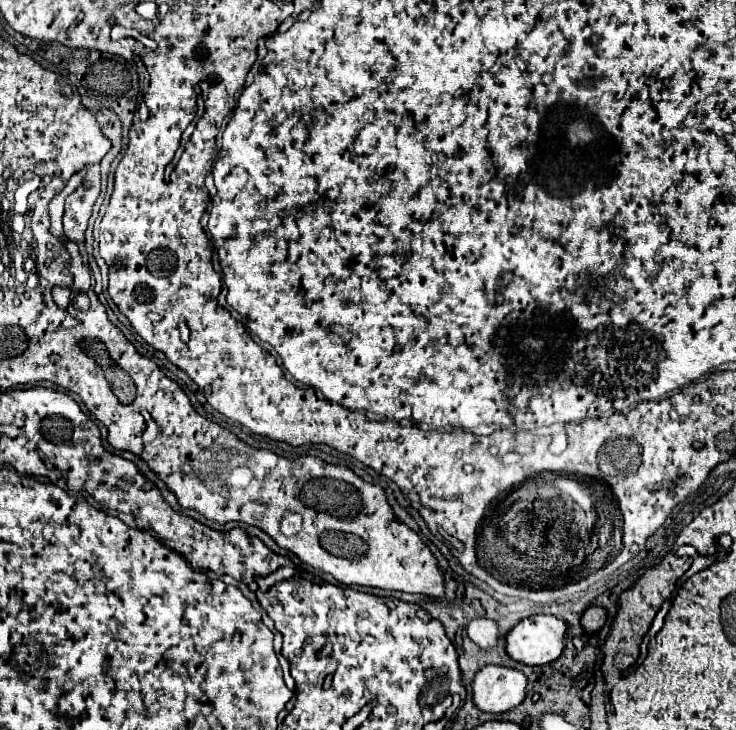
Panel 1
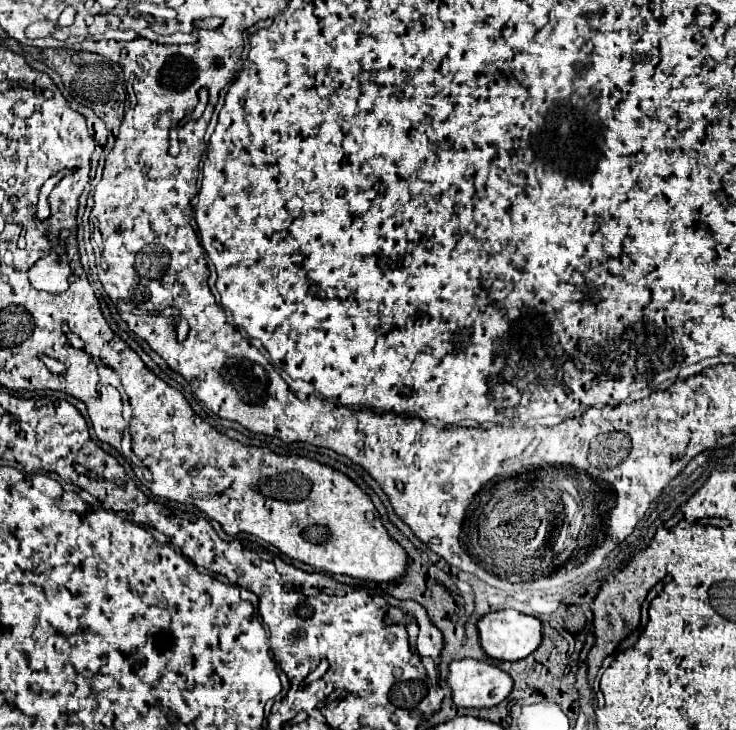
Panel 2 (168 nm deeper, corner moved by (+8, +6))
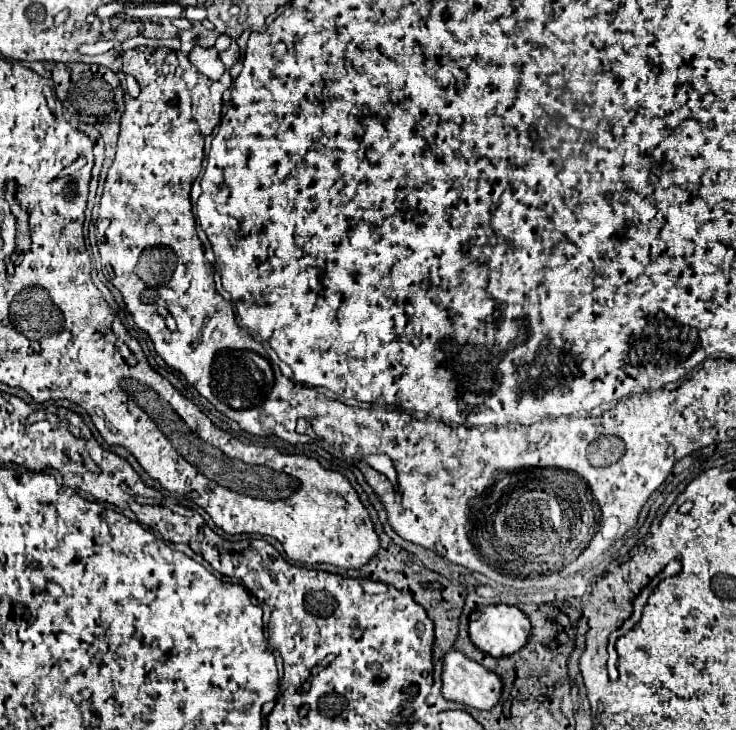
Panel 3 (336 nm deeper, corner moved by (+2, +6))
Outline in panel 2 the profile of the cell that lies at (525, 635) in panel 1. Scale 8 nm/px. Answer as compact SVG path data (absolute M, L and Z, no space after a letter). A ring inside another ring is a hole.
M499 610L483 616L477 624L479 636L481 636L481 646L487 656L497 658L497 660L521 660L533 654L543 640L541 634L541 620L529 614L521 614L517 610Z

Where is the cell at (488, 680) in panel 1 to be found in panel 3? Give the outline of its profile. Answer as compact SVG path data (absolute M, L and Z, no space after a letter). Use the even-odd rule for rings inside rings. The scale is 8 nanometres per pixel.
M457 650L443 656L443 696L447 700L491 710L501 696L501 678Z

